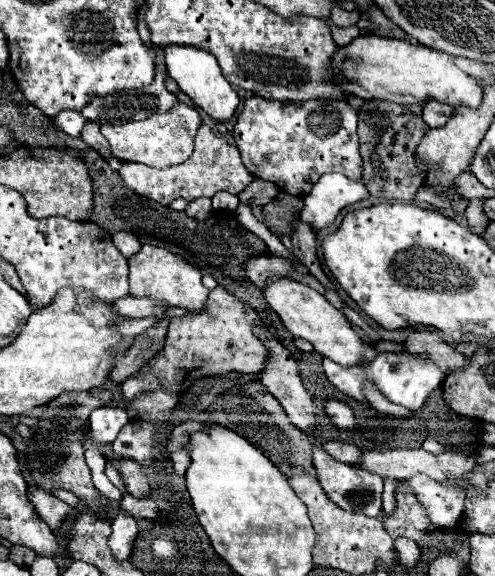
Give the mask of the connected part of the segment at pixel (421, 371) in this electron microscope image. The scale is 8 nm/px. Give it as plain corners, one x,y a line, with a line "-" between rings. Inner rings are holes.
408,350
402,352
380,352
368,366
356,366
356,368
340,368
338,364
334,364
332,360
324,358
324,372
328,376
328,380
346,396
354,398
360,404
368,404
368,398
364,394
364,384
366,382
374,382
376,388
380,390
380,394
384,394
392,404
400,404
408,410
418,410
426,398
430,396
430,392
434,388
438,388
444,380
444,372
430,360
424,360
424,356
420,354
412,354

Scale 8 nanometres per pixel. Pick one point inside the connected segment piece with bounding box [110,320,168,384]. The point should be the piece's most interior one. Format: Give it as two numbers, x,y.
146,346

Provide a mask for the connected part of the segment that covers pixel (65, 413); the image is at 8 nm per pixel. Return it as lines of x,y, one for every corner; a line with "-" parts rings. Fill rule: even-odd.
92,390
92,392
64,392
60,398
54,398
44,406
44,414
38,420
38,426
32,428
34,436
26,442
26,468
30,472
28,480
32,486
38,486
46,492
54,492
58,488
70,490
76,494
86,506
92,508
94,514
106,516
108,506
100,498
96,486
92,484
92,472
84,462
84,436
90,432
90,412
108,406
112,402
110,390

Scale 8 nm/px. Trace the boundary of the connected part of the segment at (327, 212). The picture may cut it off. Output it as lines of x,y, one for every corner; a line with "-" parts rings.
324,174
308,196
304,196
302,220
308,220
314,230
320,230
330,226
344,206
368,196
370,194
362,180
350,180
342,174

